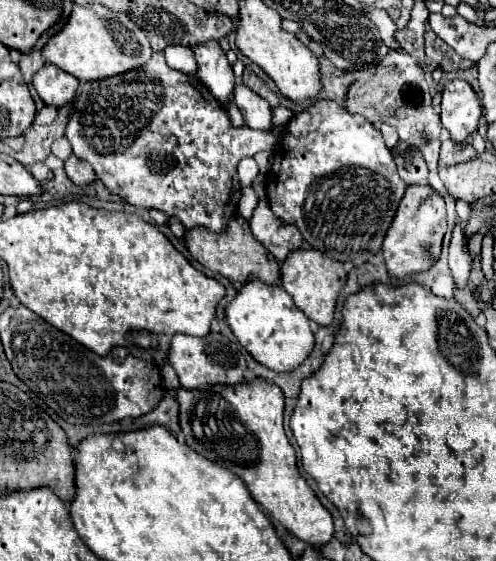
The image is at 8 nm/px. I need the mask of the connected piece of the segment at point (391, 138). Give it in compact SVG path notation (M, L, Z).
M382 124L382 126L380 126L380 132L382 132L382 136L384 136L386 146L392 150L394 144L398 144L398 132L396 132L390 124Z

